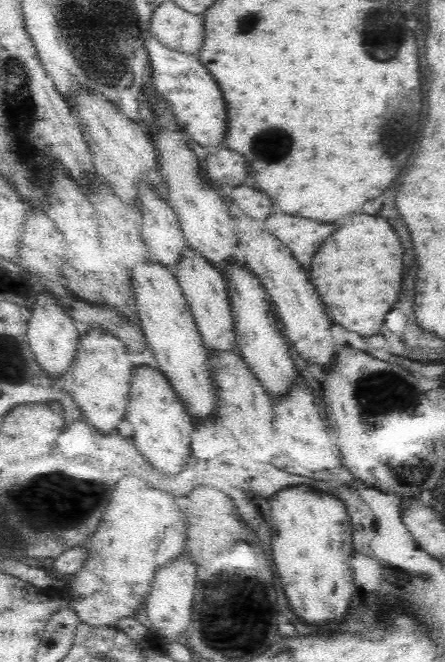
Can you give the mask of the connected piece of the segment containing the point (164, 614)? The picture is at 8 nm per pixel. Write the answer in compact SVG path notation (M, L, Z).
M185 555L170 560L166 566L162 566L156 572L156 576L154 576L154 580L150 584L150 592L146 594L141 617L150 630L154 633L176 638L190 626L198 572L199 570L196 570L194 563Z

